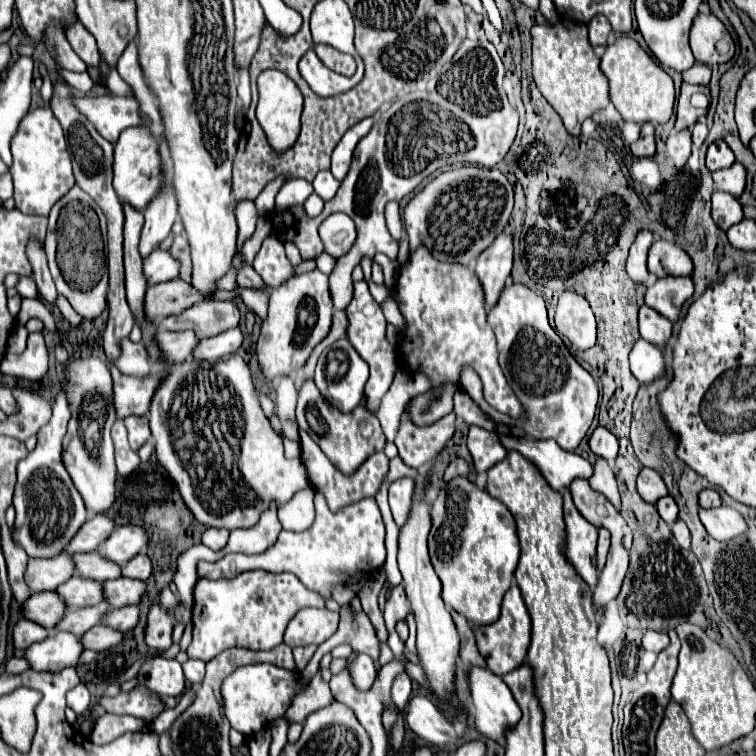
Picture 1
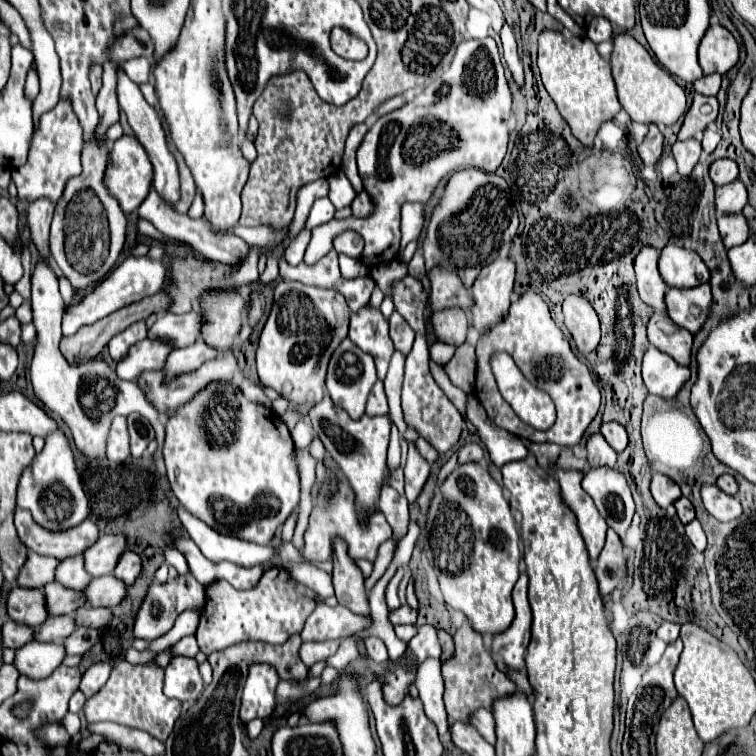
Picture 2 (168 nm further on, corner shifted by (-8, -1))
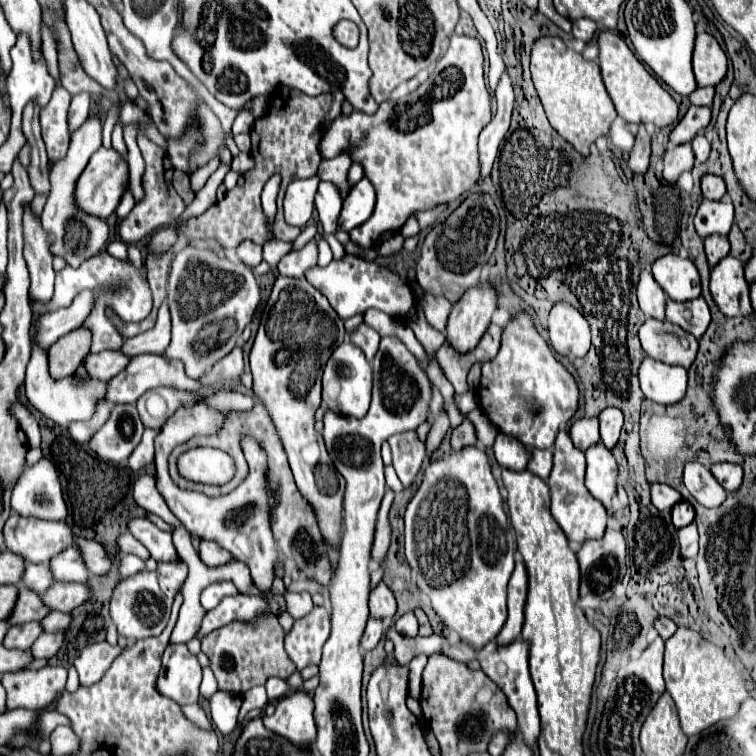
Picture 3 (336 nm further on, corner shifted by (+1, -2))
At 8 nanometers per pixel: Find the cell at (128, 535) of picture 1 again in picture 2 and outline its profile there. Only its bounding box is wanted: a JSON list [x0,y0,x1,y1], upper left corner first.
[84,534,124,578]

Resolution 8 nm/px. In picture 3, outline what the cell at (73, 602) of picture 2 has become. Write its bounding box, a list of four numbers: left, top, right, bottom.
[7,585,51,625]

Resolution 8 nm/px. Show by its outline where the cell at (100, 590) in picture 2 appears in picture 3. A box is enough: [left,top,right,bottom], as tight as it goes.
[43,581,93,613]

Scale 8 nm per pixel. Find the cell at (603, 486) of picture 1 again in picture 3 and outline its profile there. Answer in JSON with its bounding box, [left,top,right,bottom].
[569,417,601,451]

